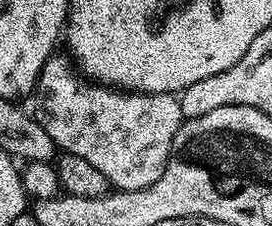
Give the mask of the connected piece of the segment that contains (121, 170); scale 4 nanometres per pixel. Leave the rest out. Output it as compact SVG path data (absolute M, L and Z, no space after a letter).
M55 52L44 64L38 77L36 99L38 107L32 110L40 128L52 136L59 151L88 160L110 181L114 190L139 190L156 184L164 176L172 140L183 124L180 104L174 94L131 94L117 88L95 84L76 69L75 63L65 53Z

